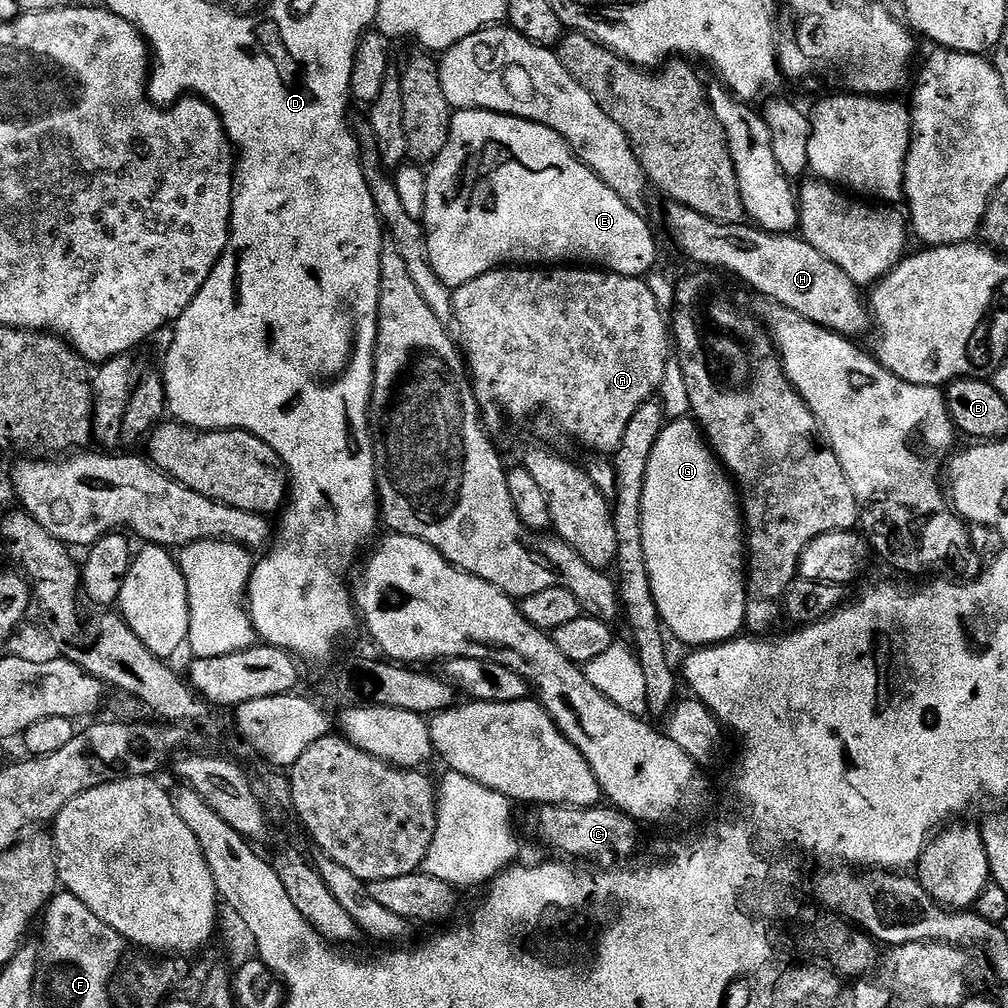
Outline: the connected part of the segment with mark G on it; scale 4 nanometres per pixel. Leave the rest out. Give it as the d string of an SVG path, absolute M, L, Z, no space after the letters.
M691 418L665 423L654 454L650 454L642 498L642 542L660 619L671 635L673 632L682 643L692 644L688 646L715 646L741 635L748 605L742 505L735 483Z

